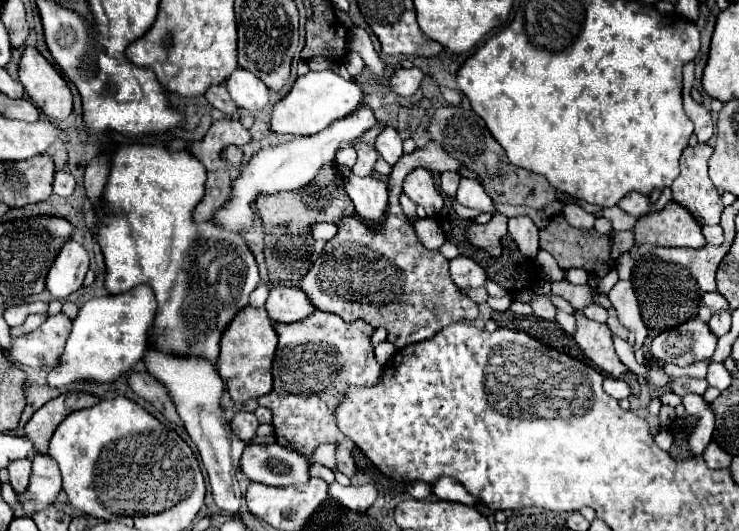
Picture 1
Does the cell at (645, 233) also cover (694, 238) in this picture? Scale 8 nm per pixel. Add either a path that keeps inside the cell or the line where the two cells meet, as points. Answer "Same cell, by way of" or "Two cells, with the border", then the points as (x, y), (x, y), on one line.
Same cell, by way of (666, 227)

